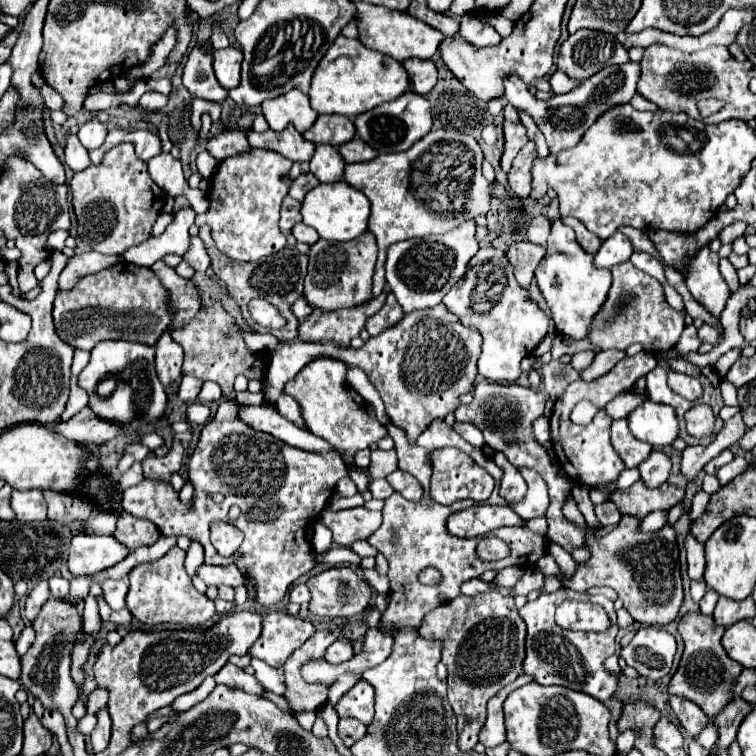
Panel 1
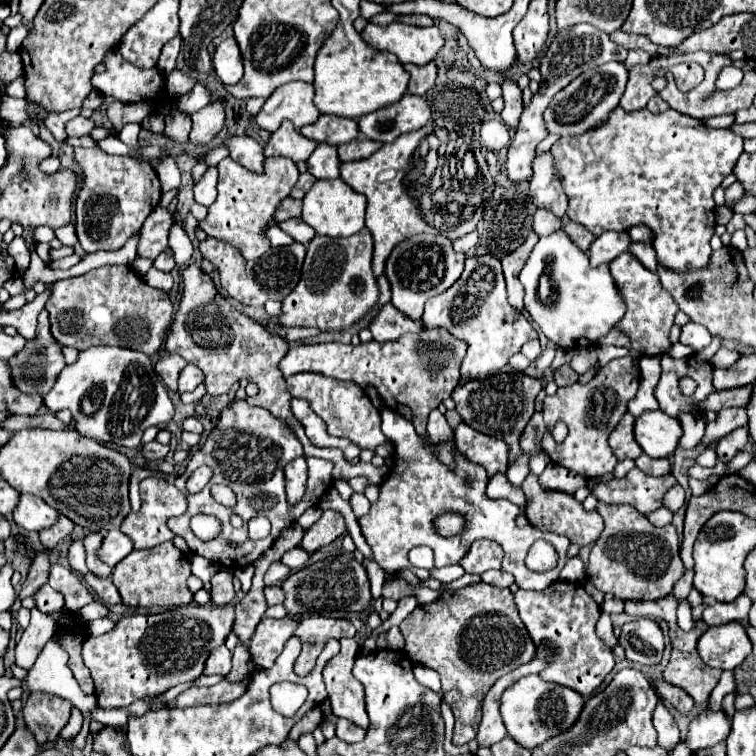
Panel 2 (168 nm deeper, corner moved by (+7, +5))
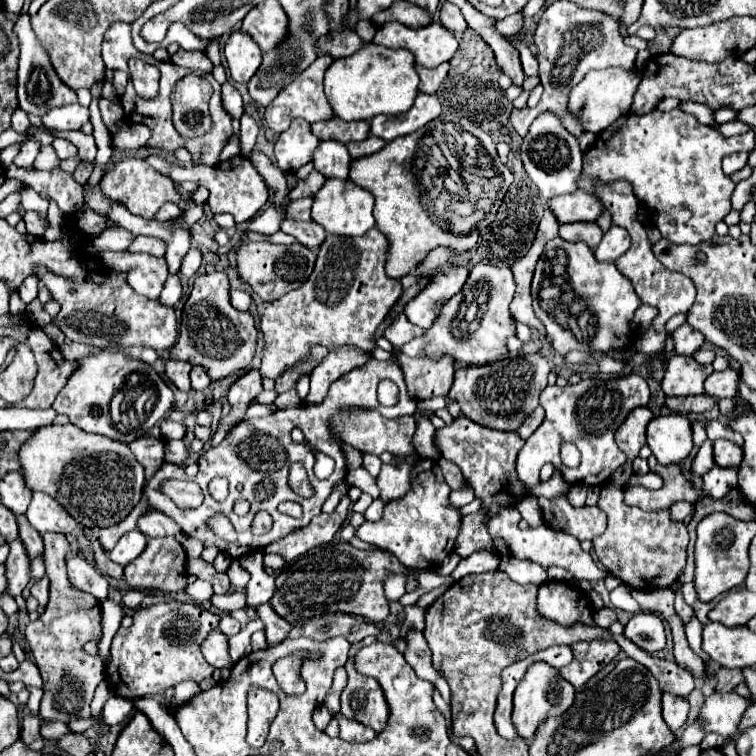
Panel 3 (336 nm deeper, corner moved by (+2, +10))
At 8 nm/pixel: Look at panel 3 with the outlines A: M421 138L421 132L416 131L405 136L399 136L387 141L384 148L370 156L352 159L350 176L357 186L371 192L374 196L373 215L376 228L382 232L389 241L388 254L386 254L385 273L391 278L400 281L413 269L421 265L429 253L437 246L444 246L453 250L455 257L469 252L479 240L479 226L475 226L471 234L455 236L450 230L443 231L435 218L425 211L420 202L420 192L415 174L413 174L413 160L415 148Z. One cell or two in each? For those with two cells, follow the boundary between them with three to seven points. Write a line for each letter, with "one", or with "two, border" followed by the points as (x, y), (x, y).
A: one

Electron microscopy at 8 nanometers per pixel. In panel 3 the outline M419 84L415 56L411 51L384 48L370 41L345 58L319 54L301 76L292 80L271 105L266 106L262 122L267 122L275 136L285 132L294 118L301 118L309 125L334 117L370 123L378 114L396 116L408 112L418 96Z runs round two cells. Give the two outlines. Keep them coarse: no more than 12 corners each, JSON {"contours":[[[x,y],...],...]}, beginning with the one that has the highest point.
{"contours":[[[370,41],[331,63],[334,117],[370,123],[408,112],[415,56]],[[319,54],[266,106],[262,122],[278,136],[294,118],[334,118],[324,75],[335,60]]]}

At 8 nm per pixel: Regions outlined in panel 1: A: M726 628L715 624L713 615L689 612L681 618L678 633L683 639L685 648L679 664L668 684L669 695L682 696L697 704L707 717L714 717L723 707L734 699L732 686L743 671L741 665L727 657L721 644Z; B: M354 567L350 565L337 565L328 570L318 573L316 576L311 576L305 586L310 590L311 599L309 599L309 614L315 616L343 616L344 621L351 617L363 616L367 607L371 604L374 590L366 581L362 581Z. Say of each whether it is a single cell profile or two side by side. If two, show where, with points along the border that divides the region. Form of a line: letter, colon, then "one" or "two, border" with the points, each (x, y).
A: one
B: one

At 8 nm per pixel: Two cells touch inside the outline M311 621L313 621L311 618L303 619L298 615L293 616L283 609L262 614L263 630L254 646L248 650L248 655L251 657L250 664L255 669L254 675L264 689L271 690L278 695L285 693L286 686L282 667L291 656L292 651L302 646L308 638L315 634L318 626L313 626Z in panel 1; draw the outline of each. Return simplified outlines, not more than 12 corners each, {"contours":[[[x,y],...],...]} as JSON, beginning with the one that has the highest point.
{"contours":[[[283,609],[262,614],[248,655],[275,669],[315,634],[311,618]],[[251,657],[257,681],[275,694],[285,693],[284,670]]]}

